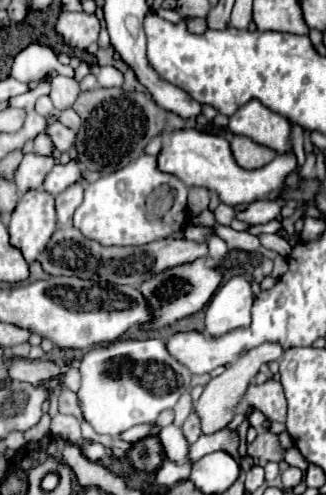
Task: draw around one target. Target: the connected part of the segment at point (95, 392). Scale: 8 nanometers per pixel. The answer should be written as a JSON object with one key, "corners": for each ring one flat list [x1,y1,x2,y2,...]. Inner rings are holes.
{"corners":[[120,339,98,345,82,357,80,373,82,385,78,397,82,401,84,419,104,435,120,435,134,425,154,423,160,411,172,409,180,395,192,387,192,373,166,353,164,339],[132,365,144,367,142,379,132,373]]}

